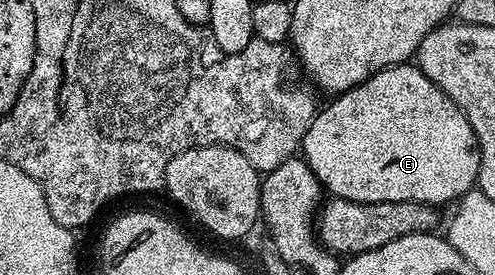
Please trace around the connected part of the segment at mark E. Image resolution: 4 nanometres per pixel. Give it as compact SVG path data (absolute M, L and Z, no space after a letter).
M416 65L401 67L385 67L380 73L368 77L360 85L335 95L329 100L326 108L319 110L314 116L308 133L304 133L300 148L301 158L316 173L319 183L333 198L347 199L357 203L383 203L384 201L412 201L413 203L427 203L429 207L438 207L442 203L453 204L455 201L475 190L478 182L478 139L474 136L472 125L463 111L447 95L441 91L430 78Z

